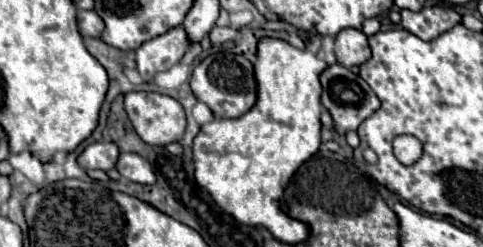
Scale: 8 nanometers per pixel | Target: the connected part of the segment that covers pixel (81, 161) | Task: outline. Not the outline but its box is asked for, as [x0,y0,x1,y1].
[78,141,118,171]

